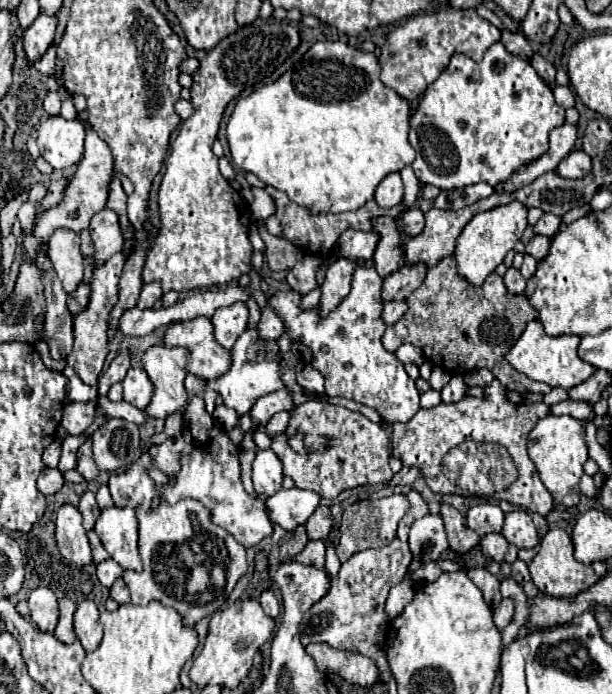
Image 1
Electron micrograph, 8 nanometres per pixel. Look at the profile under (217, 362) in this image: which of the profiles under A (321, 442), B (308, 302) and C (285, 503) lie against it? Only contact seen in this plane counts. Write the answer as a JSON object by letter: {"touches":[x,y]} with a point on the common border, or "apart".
{"A":"apart","B":"apart","C":"apart"}

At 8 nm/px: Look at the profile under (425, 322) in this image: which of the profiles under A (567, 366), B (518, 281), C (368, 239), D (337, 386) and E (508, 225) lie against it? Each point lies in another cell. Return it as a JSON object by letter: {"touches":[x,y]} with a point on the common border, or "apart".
{"A":{"touches":[517,369]},"B":{"touches":[508,290]},"C":"apart","D":{"touches":[383,345]},"E":{"touches":[466,280]}}

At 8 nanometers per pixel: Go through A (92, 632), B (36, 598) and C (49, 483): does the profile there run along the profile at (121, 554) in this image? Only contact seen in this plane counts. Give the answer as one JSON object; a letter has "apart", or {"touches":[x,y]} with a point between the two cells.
{"A":"apart","B":"apart","C":"apart"}

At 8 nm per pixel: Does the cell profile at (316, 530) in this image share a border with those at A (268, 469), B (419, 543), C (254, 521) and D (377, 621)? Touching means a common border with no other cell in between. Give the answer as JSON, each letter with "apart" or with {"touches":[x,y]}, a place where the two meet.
{"A":"apart","B":"apart","C":"apart","D":"apart"}

